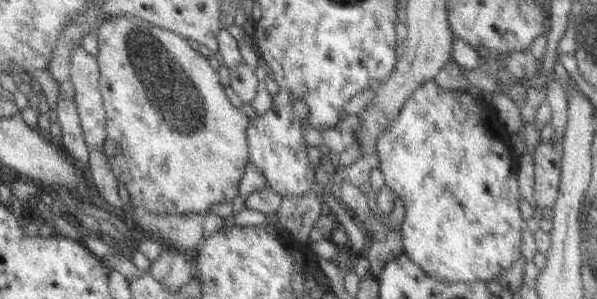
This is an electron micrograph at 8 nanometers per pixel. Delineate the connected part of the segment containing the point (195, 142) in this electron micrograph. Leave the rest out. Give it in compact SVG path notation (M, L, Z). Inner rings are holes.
M120 16L99 22L92 30L97 37L98 53L94 57L99 67L98 89L101 95L102 107L105 112L105 140L103 141L103 154L114 177L124 185L129 195L130 207L164 215L202 215L210 213L209 209L216 203L231 203L238 195L238 184L245 167L248 164L248 150L246 145L246 128L248 117L238 108L230 104L224 88L218 80L218 72L209 65L208 57L204 57L190 48L187 41L173 32L154 27L133 16Z

